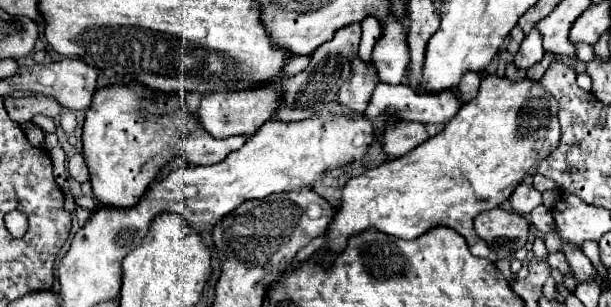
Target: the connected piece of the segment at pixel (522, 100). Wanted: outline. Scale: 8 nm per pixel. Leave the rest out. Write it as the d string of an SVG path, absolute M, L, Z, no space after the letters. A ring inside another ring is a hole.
M488 75L480 93L460 107L444 131L404 157L390 159L344 185L340 209L328 225L326 249L318 261L332 265L348 239L368 229L416 239L438 225L460 233L476 257L494 261L496 255L472 227L474 217L500 207L526 175L536 175L538 163L558 147L558 141L560 123L552 111L552 97L538 83L528 79L512 83L506 77Z

